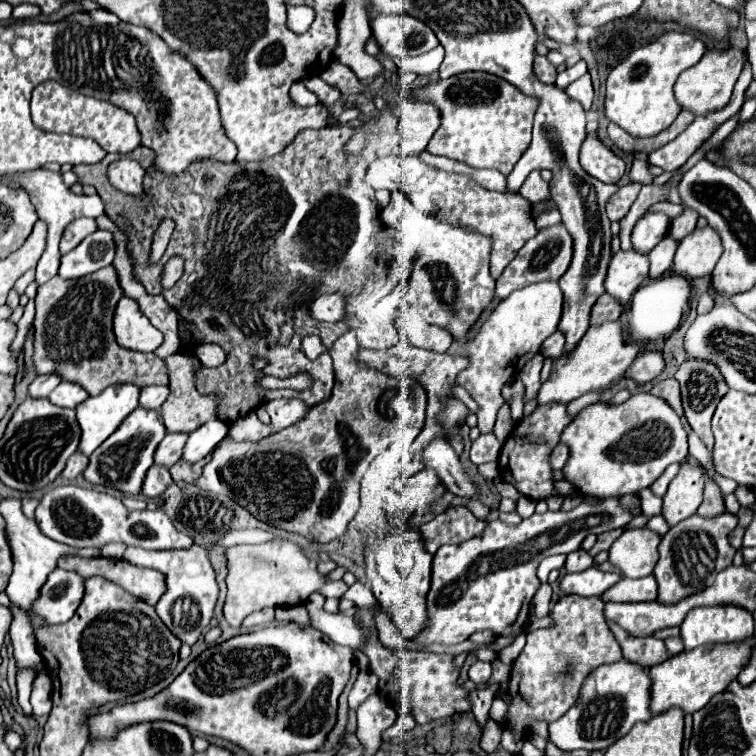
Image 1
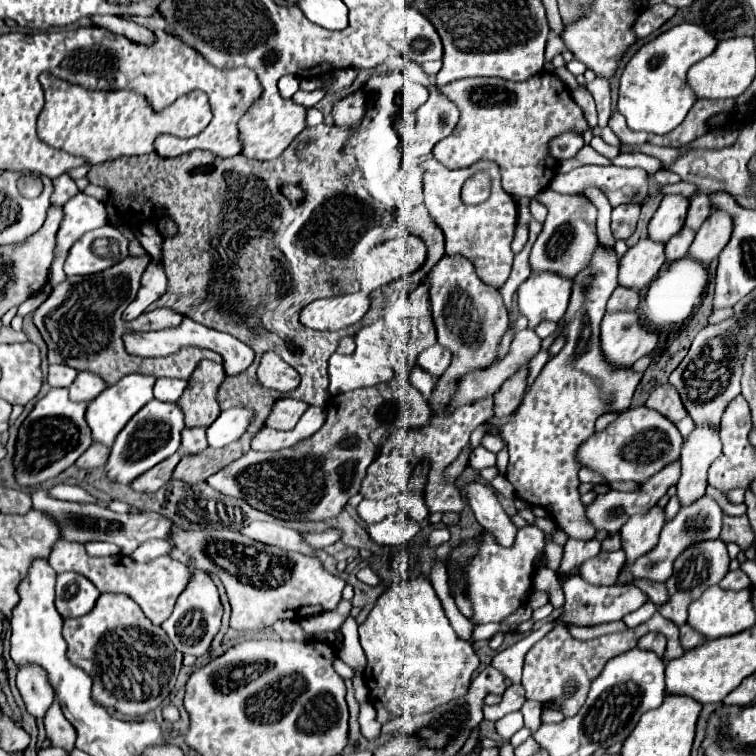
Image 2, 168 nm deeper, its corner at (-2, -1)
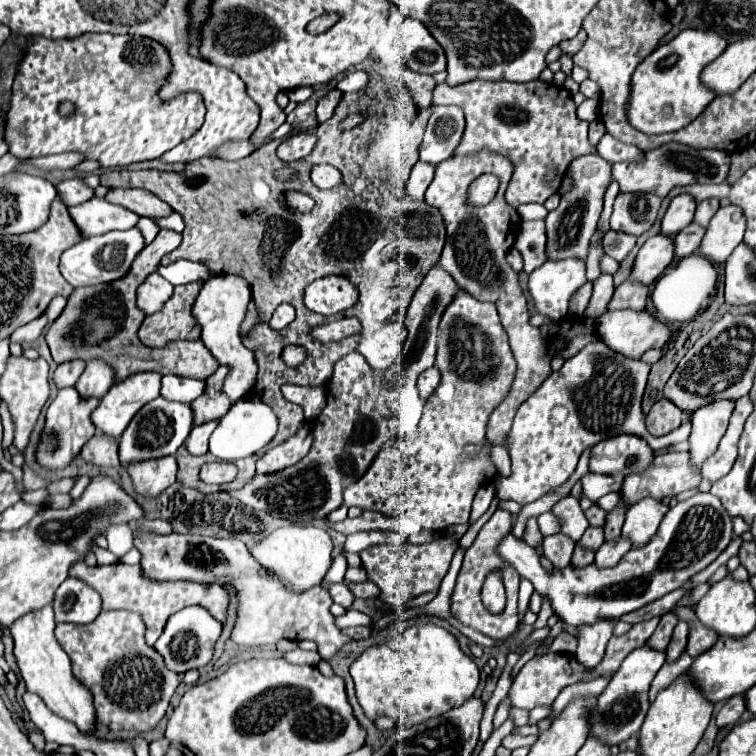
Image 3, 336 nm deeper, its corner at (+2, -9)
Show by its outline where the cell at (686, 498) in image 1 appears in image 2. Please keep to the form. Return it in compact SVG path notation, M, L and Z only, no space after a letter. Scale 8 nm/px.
M710 424L696 426L684 440L680 454L682 476L676 486L682 506L692 504L694 500L706 494L706 484L708 484L706 472L720 452L722 452L722 442L718 430L714 430Z

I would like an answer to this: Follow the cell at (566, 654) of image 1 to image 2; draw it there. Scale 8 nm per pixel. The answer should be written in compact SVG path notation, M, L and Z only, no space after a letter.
M656 612L646 624L640 624L636 628L630 628L626 632L620 632L620 634L606 634L606 636L600 636L600 638L594 638L594 640L586 640L586 642L580 642L580 640L574 640L566 626L556 626L552 632L548 632L540 642L536 642L526 658L524 658L524 674L522 674L522 686L526 690L526 700L538 700L542 704L548 704L548 702L554 702L556 698L562 696L562 688L568 680L576 680L578 682L578 692L564 700L564 708L562 708L562 714L564 716L576 716L580 706L584 704L586 696L588 696L588 690L590 690L590 684L594 678L598 678L598 674L604 670L606 662L630 648L634 648L638 644L638 640L648 634L648 632L660 632L664 634L669 645L666 645L666 650L663 656L664 661L670 661L672 659L682 656L685 651L682 648L679 641L679 628L670 620L666 620L660 612Z

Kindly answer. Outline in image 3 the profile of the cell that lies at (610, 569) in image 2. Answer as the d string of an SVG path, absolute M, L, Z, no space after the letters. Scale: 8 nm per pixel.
M620 536L618 540L614 540L614 542L604 542L604 544L600 546L600 550L596 552L594 564L596 564L598 568L610 568L610 566L618 564L618 562L622 560L622 556L624 556L630 548L632 548L630 540L624 540L622 536Z

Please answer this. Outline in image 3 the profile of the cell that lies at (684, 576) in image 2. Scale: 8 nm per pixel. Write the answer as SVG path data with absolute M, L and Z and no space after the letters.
M678 622L676 628L674 628L674 634L670 638L670 644L666 648L668 660L676 660L684 652L686 642L688 642L688 624L686 622Z

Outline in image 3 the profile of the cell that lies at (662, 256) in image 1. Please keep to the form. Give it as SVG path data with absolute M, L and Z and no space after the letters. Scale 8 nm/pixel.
M688 224L686 230L682 230L680 234L676 234L674 238L674 254L676 258L686 258L690 254L694 254L700 246L700 240L704 236L704 228L698 224Z

